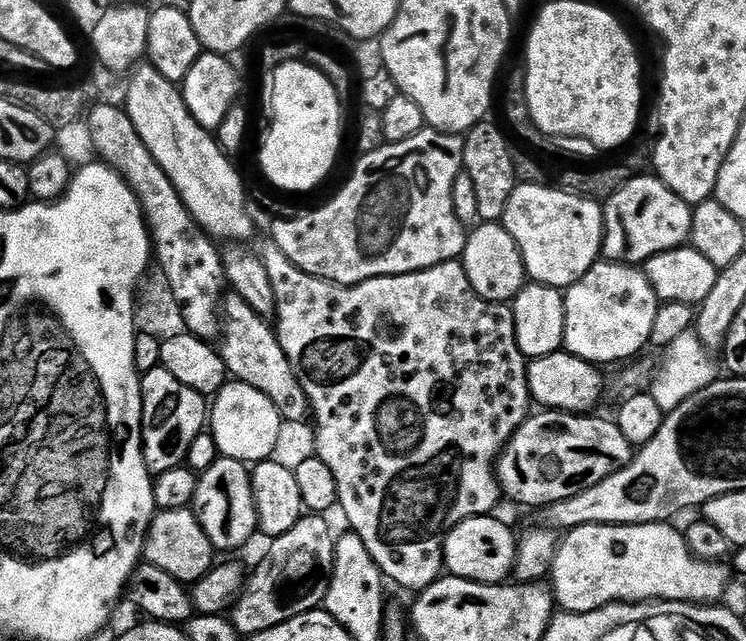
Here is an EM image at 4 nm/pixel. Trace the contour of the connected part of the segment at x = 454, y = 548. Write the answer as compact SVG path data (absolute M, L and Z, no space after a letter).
M489 514L486 516L468 516L462 522L458 522L450 529L449 532L446 533L444 538L444 566L445 569L451 575L454 576L462 576L467 580L480 580L483 584L499 584L501 582L507 581L509 577L513 575L514 569L516 567L516 545L518 543L518 536L517 533L512 533L512 528L510 525L507 524L504 520L499 520L496 517L496 514Z

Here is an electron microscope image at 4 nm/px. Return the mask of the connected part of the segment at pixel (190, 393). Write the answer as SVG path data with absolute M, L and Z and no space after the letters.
M163 366L143 373L140 393L144 461L149 472L159 474L181 467L187 461L190 442L205 431L210 420L210 404L205 393L186 386L186 382L180 382Z

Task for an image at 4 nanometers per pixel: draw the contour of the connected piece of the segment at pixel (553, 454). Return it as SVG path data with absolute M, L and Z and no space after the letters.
M540 410L537 416L536 413L529 415L528 419L524 421L524 425L500 449L500 459L496 462L496 476L500 479L503 495L507 499L509 496L510 499L517 500L520 504L541 504L541 506L547 506L553 504L555 500L565 500L582 490L586 490L590 486L594 486L598 482L602 482L602 478L610 478L610 474L614 474L619 468L629 464L634 455L634 445L628 441L626 434L622 434L622 430L617 426L615 419L608 418L608 420L603 420L600 416L592 415L596 414L577 414L559 410Z

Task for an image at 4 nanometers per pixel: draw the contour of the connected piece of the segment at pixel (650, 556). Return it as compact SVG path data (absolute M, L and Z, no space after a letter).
M659 522L656 524L583 524L577 528L571 529L561 539L560 549L556 551L556 557L552 563L552 571L550 573L550 587L554 593L554 600L557 605L560 604L565 613L573 612L593 612L599 608L606 607L607 604L617 602L635 602L637 600L705 600L708 602L718 602L724 591L728 588L728 568L727 563L717 562L715 560L702 560L699 556L693 555L691 549L688 548L688 541L685 533L680 532L668 522Z

